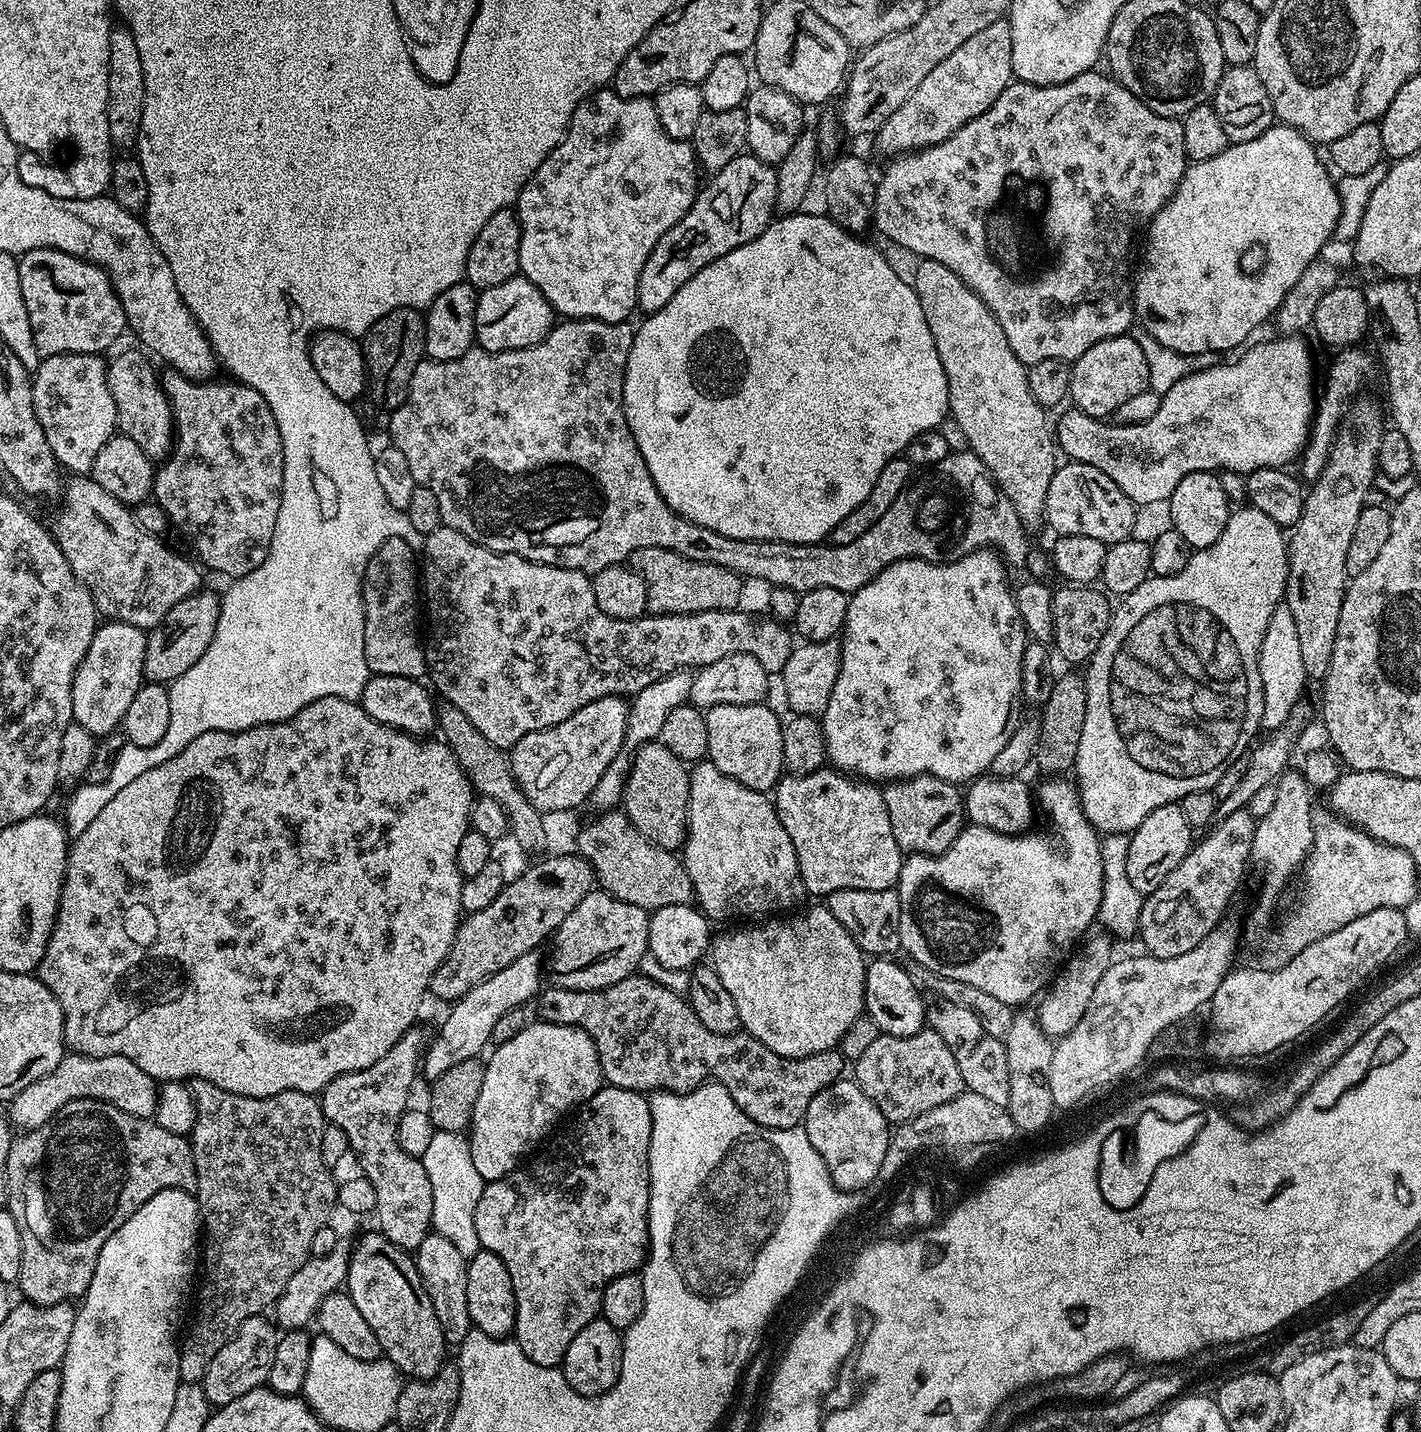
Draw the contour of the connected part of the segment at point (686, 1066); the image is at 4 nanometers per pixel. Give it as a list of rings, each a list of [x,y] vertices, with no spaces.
[[[641,974],[627,976],[622,978],[622,982],[614,982],[614,986],[598,990],[566,990],[548,986],[539,993],[534,1007],[540,1020],[574,1026],[590,1034],[598,1050],[600,1069],[611,1087],[645,1094],[657,1090],[692,1092],[700,1084],[713,1080],[726,1089],[730,1098],[734,1098],[734,1102],[751,1120],[767,1128],[797,1127],[803,1121],[806,1106],[810,1106],[814,1094],[818,1094],[818,1090],[826,1090],[826,1086],[845,1075],[846,1061],[839,1050],[790,1058],[774,1054],[774,1050],[762,1046],[762,1042],[740,1030],[729,1035],[714,1034],[702,1026],[681,993]]]

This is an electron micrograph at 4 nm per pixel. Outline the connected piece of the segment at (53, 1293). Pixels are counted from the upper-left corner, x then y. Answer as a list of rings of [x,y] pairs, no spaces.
[[[78,1098],[66,1102],[58,1110],[50,1122],[46,1122],[40,1128],[35,1128],[33,1132],[24,1132],[20,1137],[13,1139],[10,1146],[10,1154],[6,1158],[6,1186],[8,1187],[8,1212],[14,1214],[14,1222],[18,1222],[18,1230],[22,1230],[22,1270],[18,1281],[18,1289],[25,1301],[29,1304],[40,1304],[42,1307],[54,1306],[55,1304],[67,1304],[76,1302],[83,1297],[86,1289],[90,1286],[90,1278],[94,1278],[94,1266],[106,1238],[138,1210],[154,1194],[162,1194],[162,1190],[177,1188],[183,1192],[195,1193],[198,1186],[198,1174],[194,1170],[194,1158],[192,1157],[191,1143],[185,1137],[178,1134],[170,1134],[170,1130],[162,1130],[162,1126],[156,1124],[155,1119],[143,1120],[134,1114],[126,1114],[126,1110],[118,1110],[118,1106],[107,1104],[101,1100],[91,1100],[90,1098]]]

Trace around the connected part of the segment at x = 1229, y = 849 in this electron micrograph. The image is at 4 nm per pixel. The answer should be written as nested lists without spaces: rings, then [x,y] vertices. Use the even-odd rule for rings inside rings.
[[[1247,808],[1234,810],[1225,820],[1219,821],[1207,833],[1205,840],[1197,839],[1192,849],[1182,858],[1182,862],[1166,878],[1158,890],[1147,893],[1142,914],[1140,915],[1139,943],[1144,943],[1143,951],[1154,958],[1178,958],[1178,954],[1186,954],[1186,950],[1194,950],[1214,926],[1225,919],[1228,903],[1236,896],[1240,883],[1244,880],[1244,863],[1247,865],[1252,859],[1252,843],[1256,833],[1257,819],[1248,812]]]

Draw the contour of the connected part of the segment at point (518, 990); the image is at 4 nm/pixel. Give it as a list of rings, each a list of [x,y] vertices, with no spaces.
[[[539,951],[522,954],[522,958],[514,958],[506,970],[498,970],[490,978],[486,978],[478,986],[474,986],[461,1000],[455,1001],[448,1012],[448,1017],[440,1024],[440,1036],[431,1037],[430,1043],[422,1053],[422,1072],[428,1075],[429,1081],[437,1080],[450,1066],[458,1066],[458,1062],[475,1060],[481,1055],[484,1047],[489,1047],[492,1031],[502,1014],[514,1010],[518,1006],[537,999],[542,988],[542,956]]]

